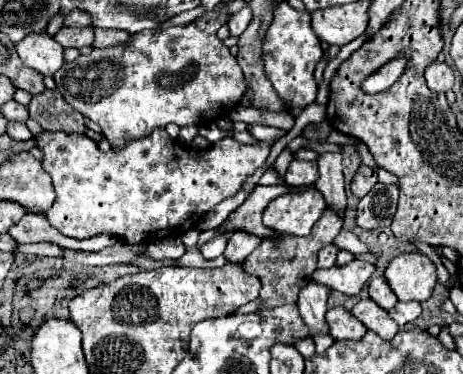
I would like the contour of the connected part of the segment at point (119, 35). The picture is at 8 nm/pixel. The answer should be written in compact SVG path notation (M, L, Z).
M94 28L94 36L96 40L92 42L92 48L108 48L110 46L118 46L118 44L126 44L132 34L126 30L104 30L104 28Z

